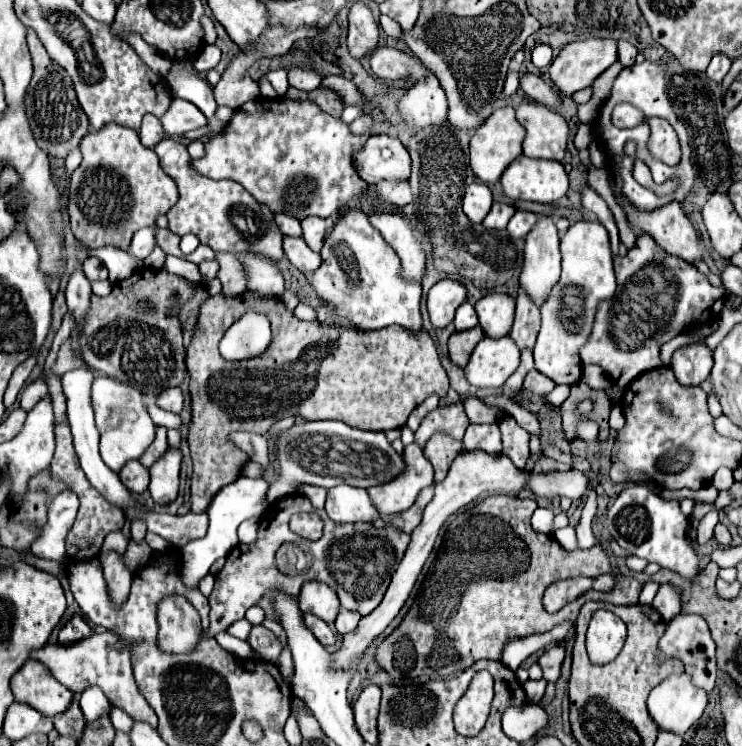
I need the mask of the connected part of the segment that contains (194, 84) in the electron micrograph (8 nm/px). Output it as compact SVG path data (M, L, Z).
M186 64L184 70L180 70L180 72L174 72L174 74L170 72L168 88L176 98L190 100L194 106L200 108L200 112L206 114L208 128L210 128L206 138L212 140L212 138L216 138L216 134L220 134L220 130L224 130L226 122L216 118L216 100L212 96L212 86L206 80L202 80L198 74L190 74L188 68L190 68L190 64Z

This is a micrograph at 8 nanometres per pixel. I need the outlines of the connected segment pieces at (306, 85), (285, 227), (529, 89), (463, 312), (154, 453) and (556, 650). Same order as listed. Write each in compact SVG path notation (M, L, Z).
M292 66L288 70L288 84L292 88L302 90L302 92L316 90L320 86L320 82L322 82L322 76L316 74L314 70L310 70L310 68L296 68L296 66Z
M276 214L276 224L284 236L302 236L300 220L296 220L288 214Z
M520 74L520 88L524 90L524 94L530 100L534 100L538 104L544 104L546 108L558 112L558 108L562 104L562 94L550 82L544 82L536 74L524 74L524 76Z
M464 302L458 310L456 310L456 316L454 316L454 326L458 332L462 330L470 330L472 326L478 324L478 316L476 316L476 310L472 304Z
M156 428L156 440L148 446L148 450L140 456L140 462L150 468L164 452L168 450L168 440L166 440L166 428Z
M554 646L554 648L548 648L548 650L538 658L538 664L542 666L544 678L546 678L548 682L556 682L556 680L560 678L560 670L562 670L564 656L566 656L566 650L564 650L562 646Z

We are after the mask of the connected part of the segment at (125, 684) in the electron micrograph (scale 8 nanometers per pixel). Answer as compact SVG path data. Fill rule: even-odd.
M102 632L102 634L92 634L80 642L72 642L72 644L60 644L60 642L46 644L40 650L32 650L30 658L48 666L52 676L58 682L62 682L66 688L70 688L72 692L82 692L84 688L96 684L102 688L102 692L106 694L110 704L128 712L136 720L148 722L152 728L158 726L156 714L152 714L152 708L148 706L146 699L138 690L132 670L131 654L128 654L128 646L116 634Z

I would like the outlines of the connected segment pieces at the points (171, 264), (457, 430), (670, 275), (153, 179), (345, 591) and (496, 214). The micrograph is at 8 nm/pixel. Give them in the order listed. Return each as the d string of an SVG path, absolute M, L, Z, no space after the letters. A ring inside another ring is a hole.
M166 256L166 262L164 262L164 268L170 270L170 274L178 274L182 278L188 278L196 284L206 284L206 280L202 278L202 274L198 272L198 266L184 260L184 258L178 258L178 256Z
M452 404L452 406L446 406L446 408L438 406L436 410L432 410L432 412L426 414L426 418L422 420L422 424L420 424L420 428L416 430L414 436L416 436L416 442L420 446L424 446L428 442L428 438L434 432L438 432L438 430L444 430L452 438L462 440L468 424L470 422L468 422L468 418L464 414L462 404Z
M650 234L638 236L636 246L628 250L624 258L620 256L614 258L614 272L616 272L616 282L618 282L616 294L614 298L598 306L592 334L588 342L584 344L584 350L580 350L580 358L582 358L582 364L602 366L618 386L626 388L642 372L662 366L660 346L664 342L682 334L690 324L714 318L716 316L714 306L722 306L726 292L724 288L714 288L708 282L708 278L696 270L696 266L684 262L682 258L670 256L666 250L660 250L660 246L656 246L656 240Z
M106 124L98 132L88 132L80 142L82 164L70 176L70 226L74 236L88 248L116 246L120 250L128 250L132 234L144 226L152 226L158 214L166 214L178 200L178 188L174 180L164 174L158 164L158 156L154 150L142 146L138 132L132 128L124 128L118 124Z
M292 494L276 500L268 506L260 518L258 538L252 544L238 544L226 558L224 568L216 574L216 584L210 594L210 634L226 630L232 622L242 620L244 612L254 606L260 596L268 590L280 588L286 594L298 596L300 586L306 580L320 580L336 590L340 604L346 610L370 614L384 598L388 582L400 564L410 536L400 528L386 524L384 528L374 528L372 524L336 524L324 510L318 516L324 520L324 534L320 540L312 542L300 538L288 528L292 514L312 512L312 504L302 494Z
M494 202L492 204L492 210L488 212L488 216L484 218L482 224L488 230L504 230L506 224L508 224L508 220L514 216L514 212L516 212L514 206L504 204L504 202Z

